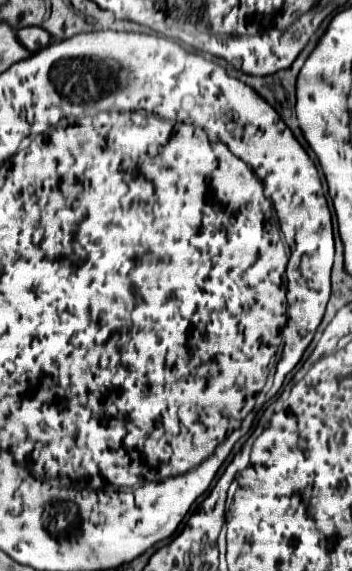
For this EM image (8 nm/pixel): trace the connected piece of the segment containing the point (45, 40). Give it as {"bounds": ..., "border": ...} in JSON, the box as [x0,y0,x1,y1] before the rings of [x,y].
{"bounds":[16,26,50,54],"border":[[[28,26],[28,28],[16,30],[16,38],[32,54],[50,44],[50,34],[46,30],[42,30],[42,28],[38,28],[38,26]]]}

